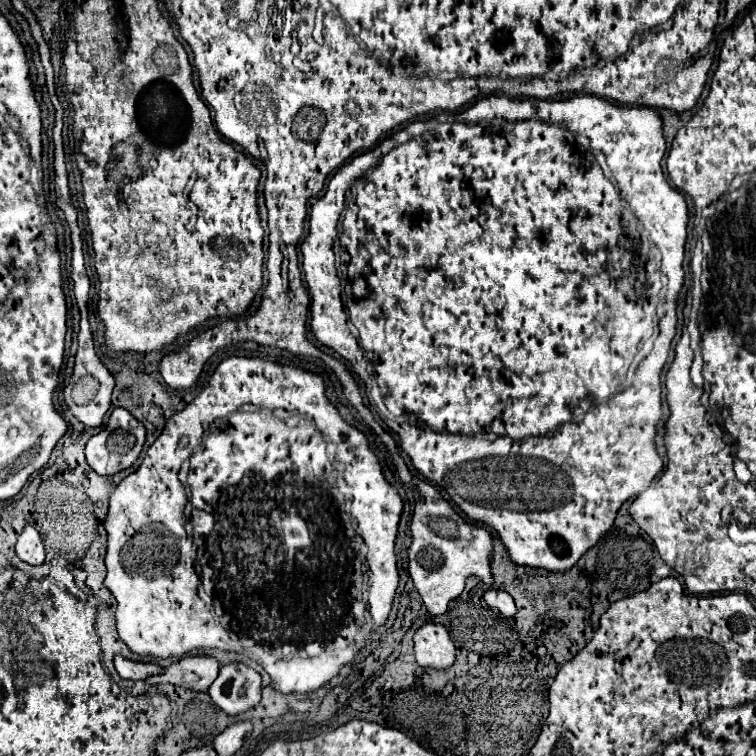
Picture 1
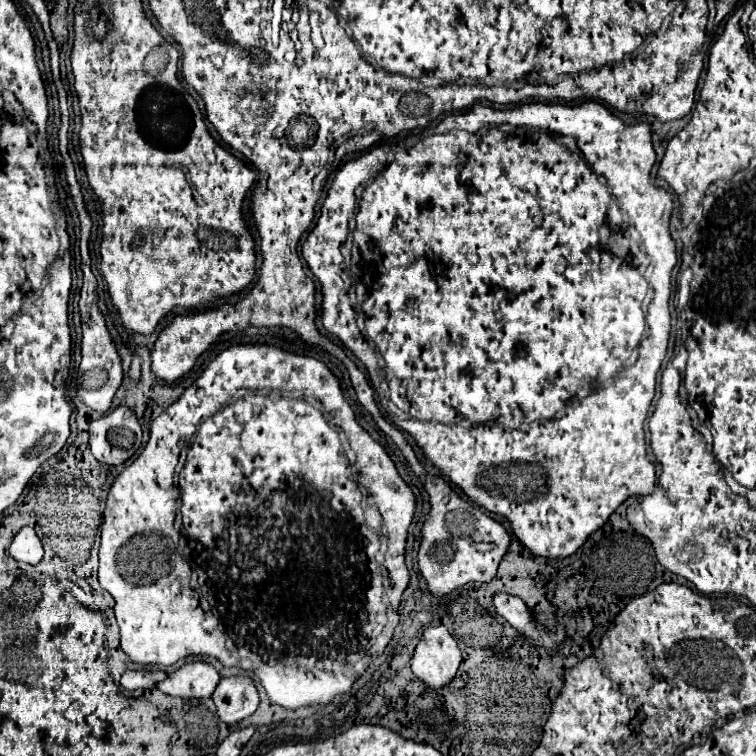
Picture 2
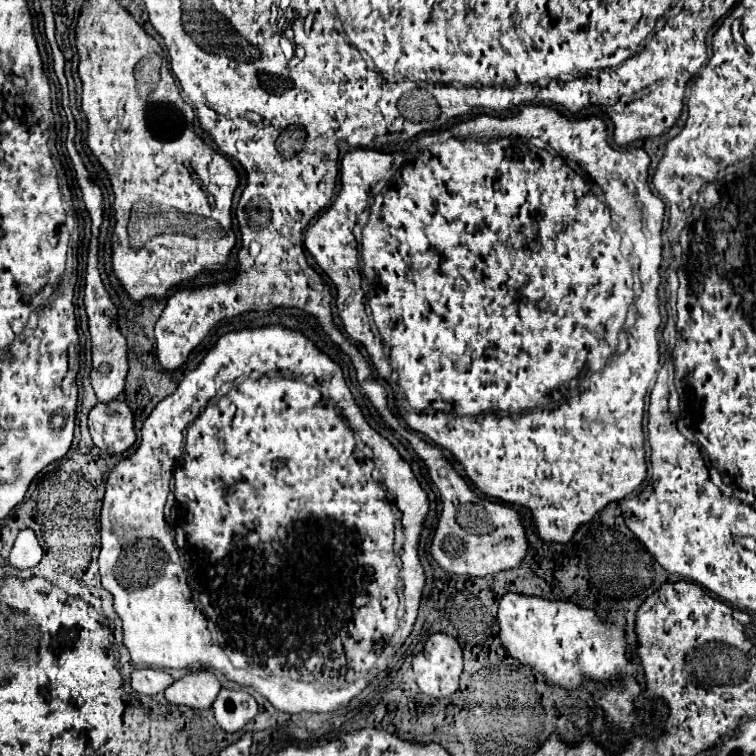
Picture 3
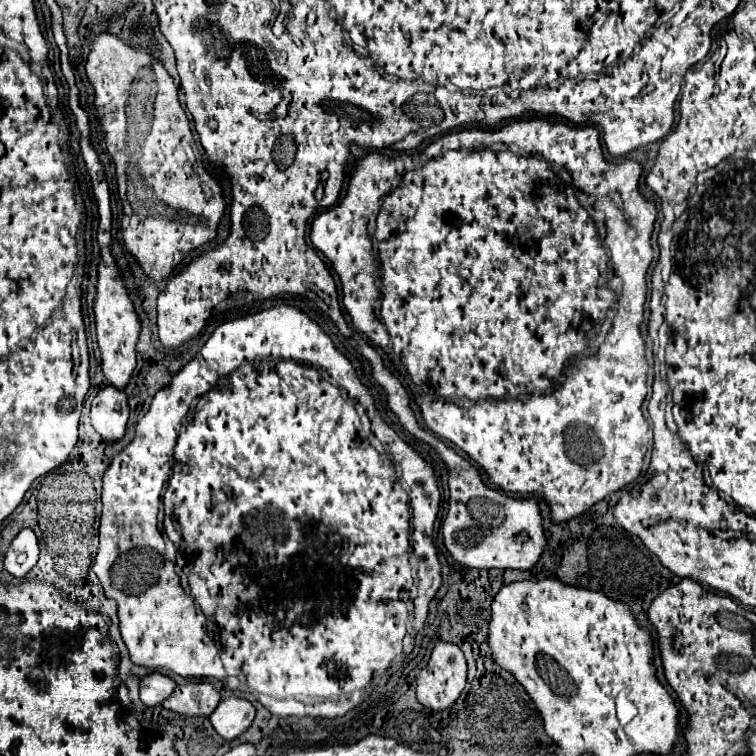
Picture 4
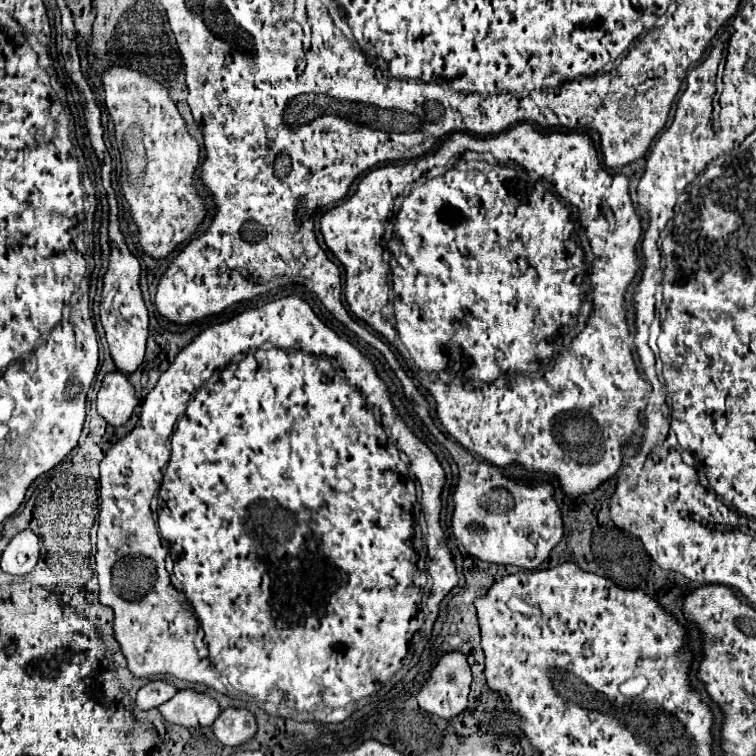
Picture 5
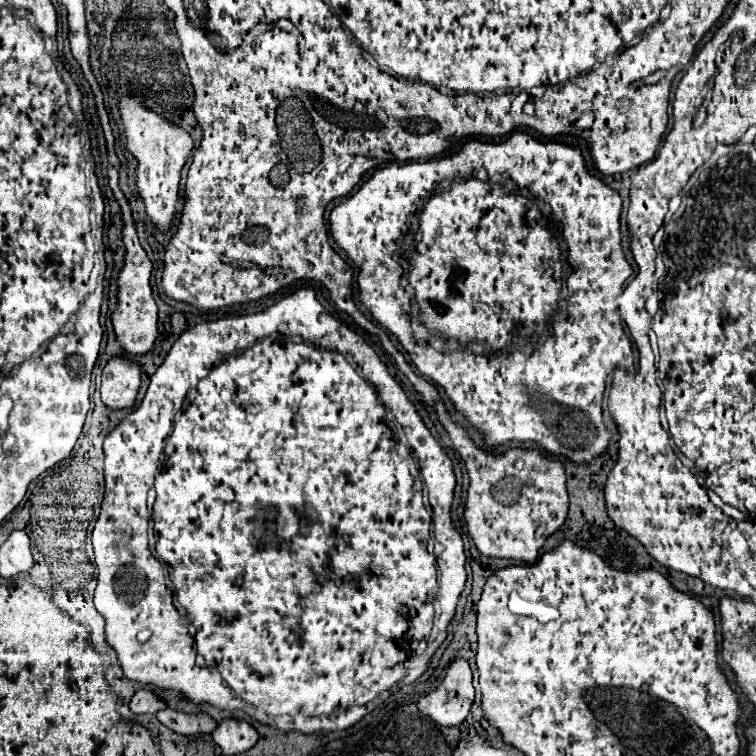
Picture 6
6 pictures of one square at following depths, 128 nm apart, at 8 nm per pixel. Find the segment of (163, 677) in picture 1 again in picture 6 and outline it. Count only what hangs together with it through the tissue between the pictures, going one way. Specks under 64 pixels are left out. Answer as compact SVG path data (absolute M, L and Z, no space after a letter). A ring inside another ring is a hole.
M166 708L156 714L156 718L176 734L190 736L190 734L208 734L216 728L216 720L208 714L186 714L182 710Z

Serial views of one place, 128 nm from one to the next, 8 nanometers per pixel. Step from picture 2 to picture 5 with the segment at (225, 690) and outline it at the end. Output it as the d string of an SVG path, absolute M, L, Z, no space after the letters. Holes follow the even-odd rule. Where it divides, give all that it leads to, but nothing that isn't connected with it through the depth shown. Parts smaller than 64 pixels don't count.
M228 708L212 724L214 736L224 746L240 746L256 734L256 720L246 708Z

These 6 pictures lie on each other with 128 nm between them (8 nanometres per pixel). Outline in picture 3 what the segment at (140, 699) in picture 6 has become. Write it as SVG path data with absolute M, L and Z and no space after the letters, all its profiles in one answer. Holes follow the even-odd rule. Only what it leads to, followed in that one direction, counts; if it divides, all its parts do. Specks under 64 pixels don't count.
M134 670L132 672L132 688L138 694L146 694L146 696L162 694L172 682L174 678L162 670Z

